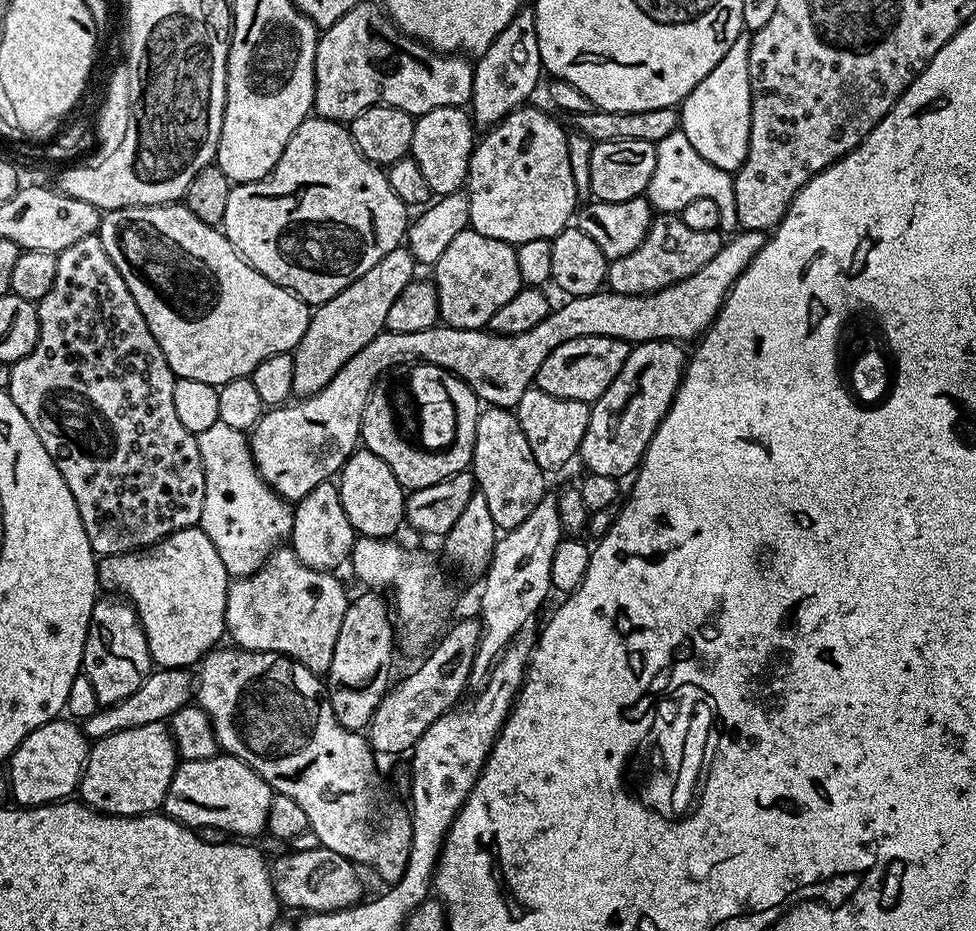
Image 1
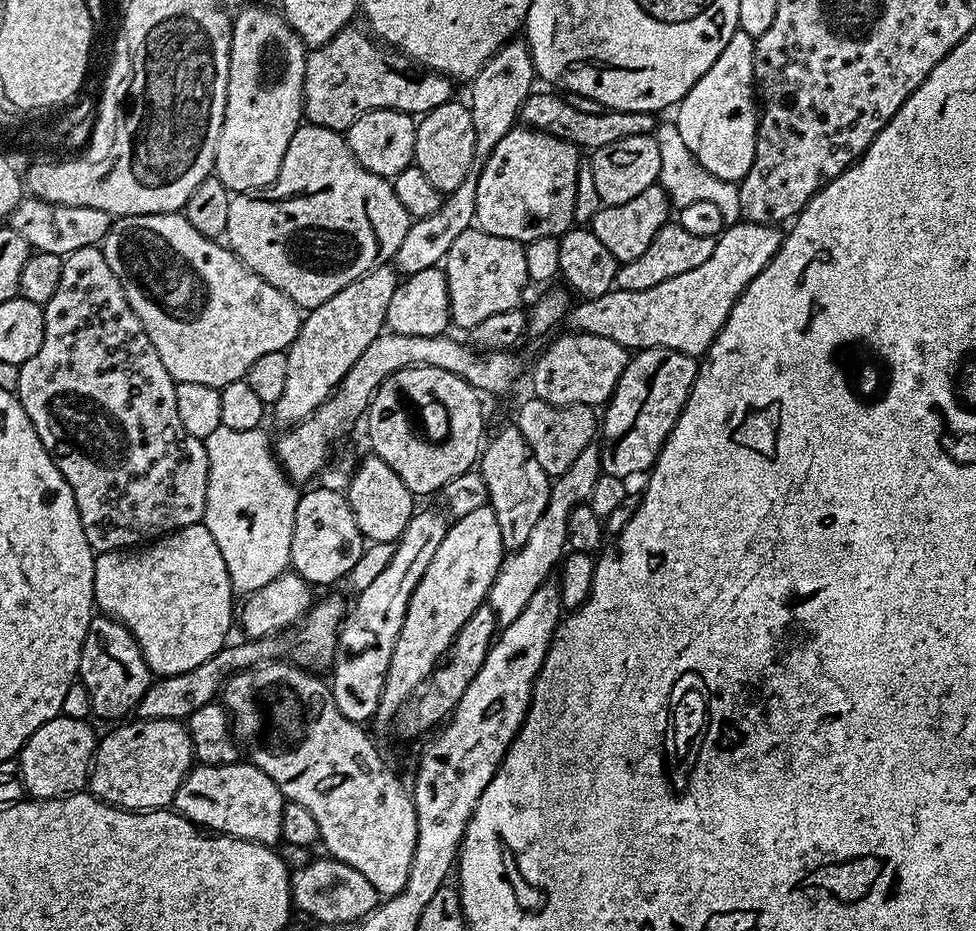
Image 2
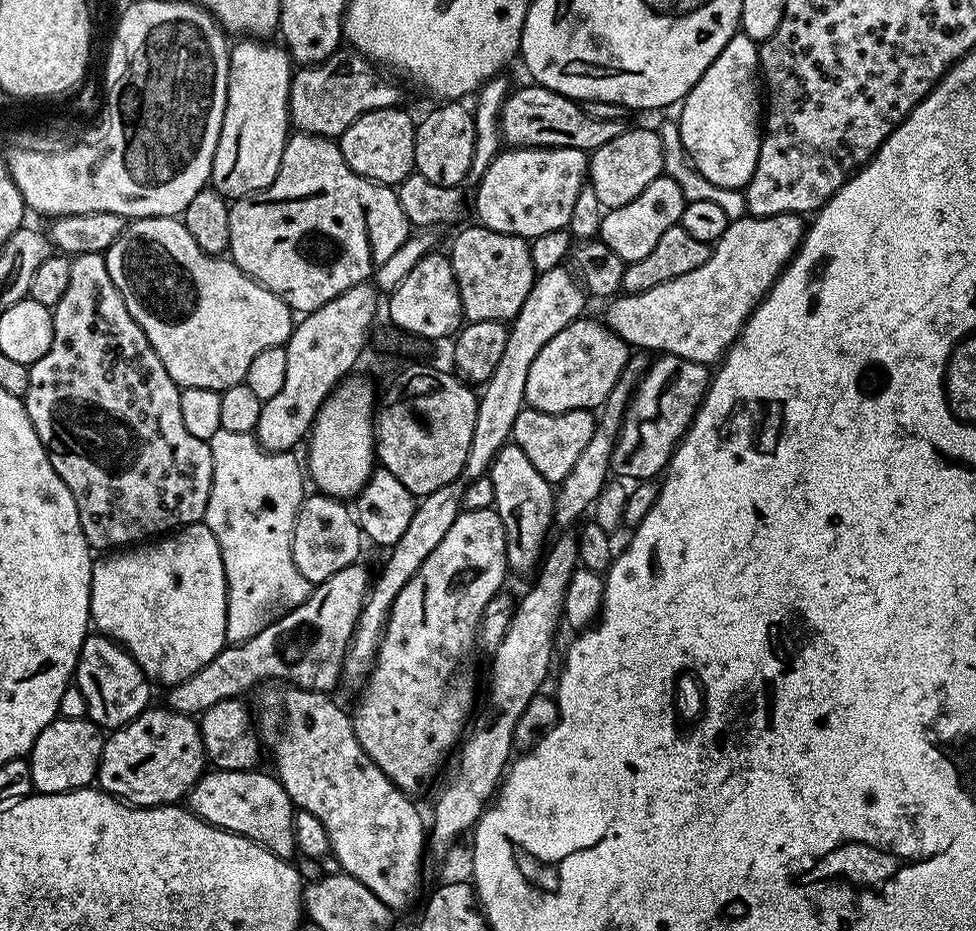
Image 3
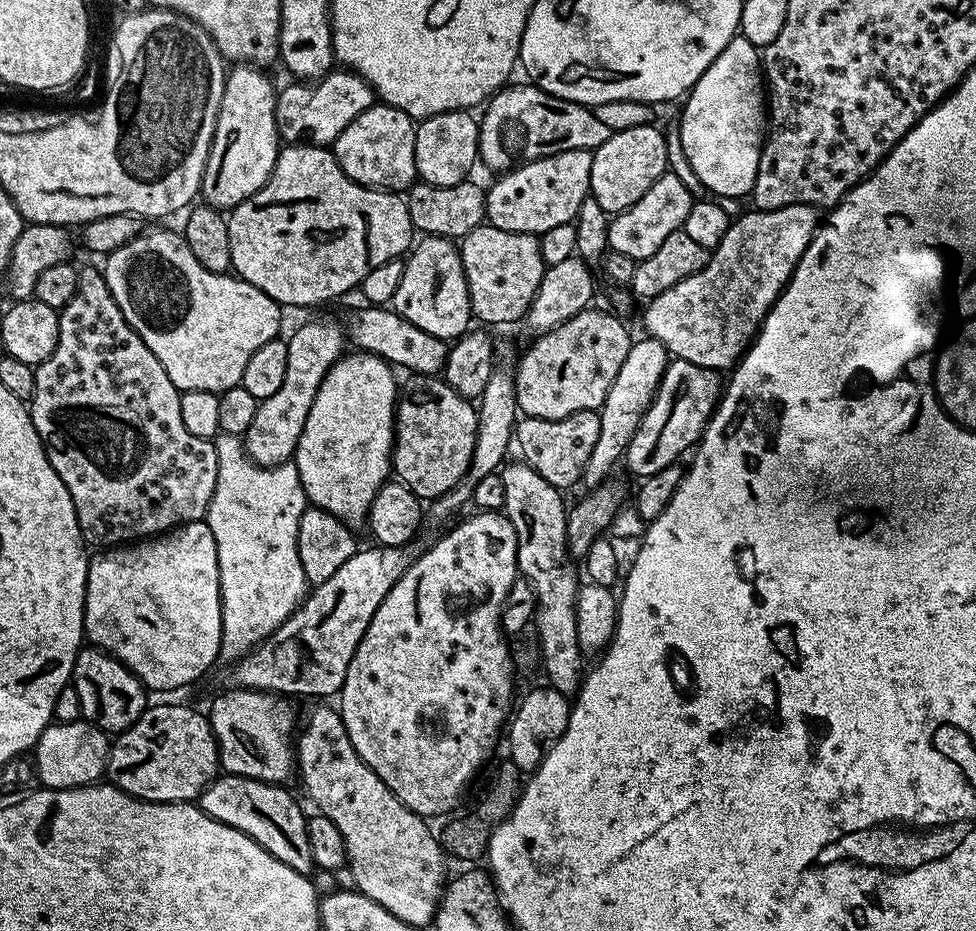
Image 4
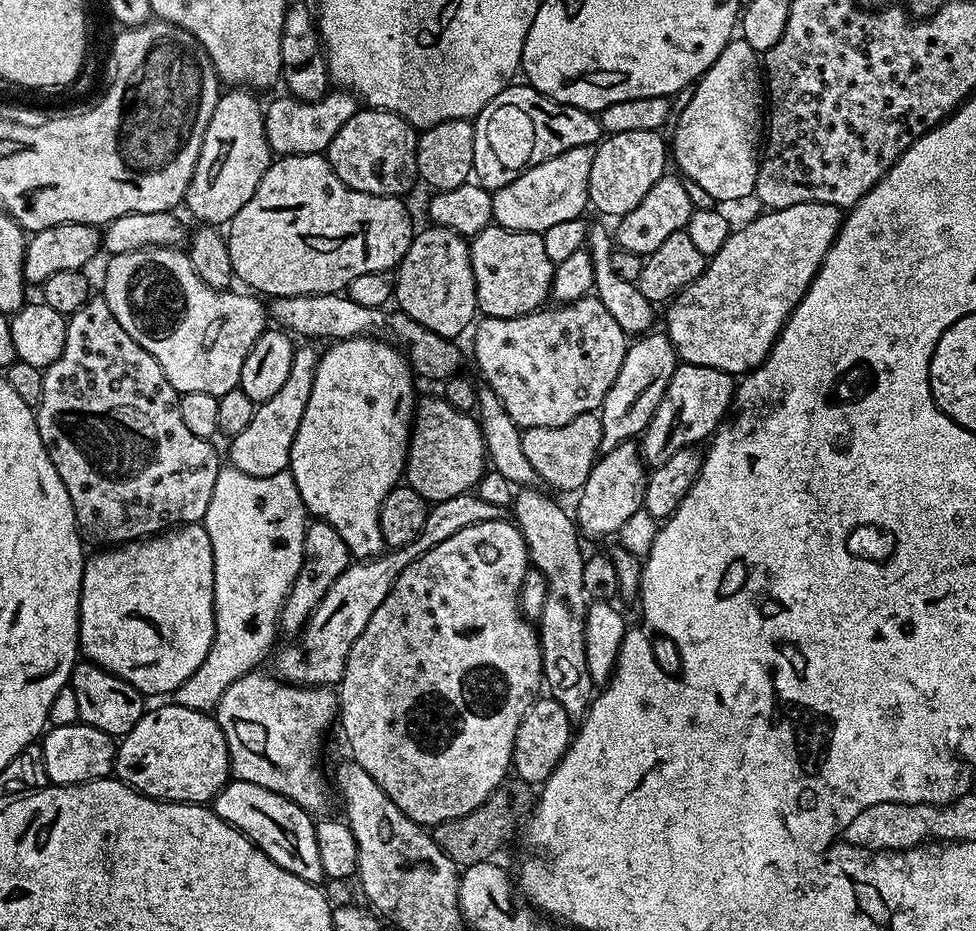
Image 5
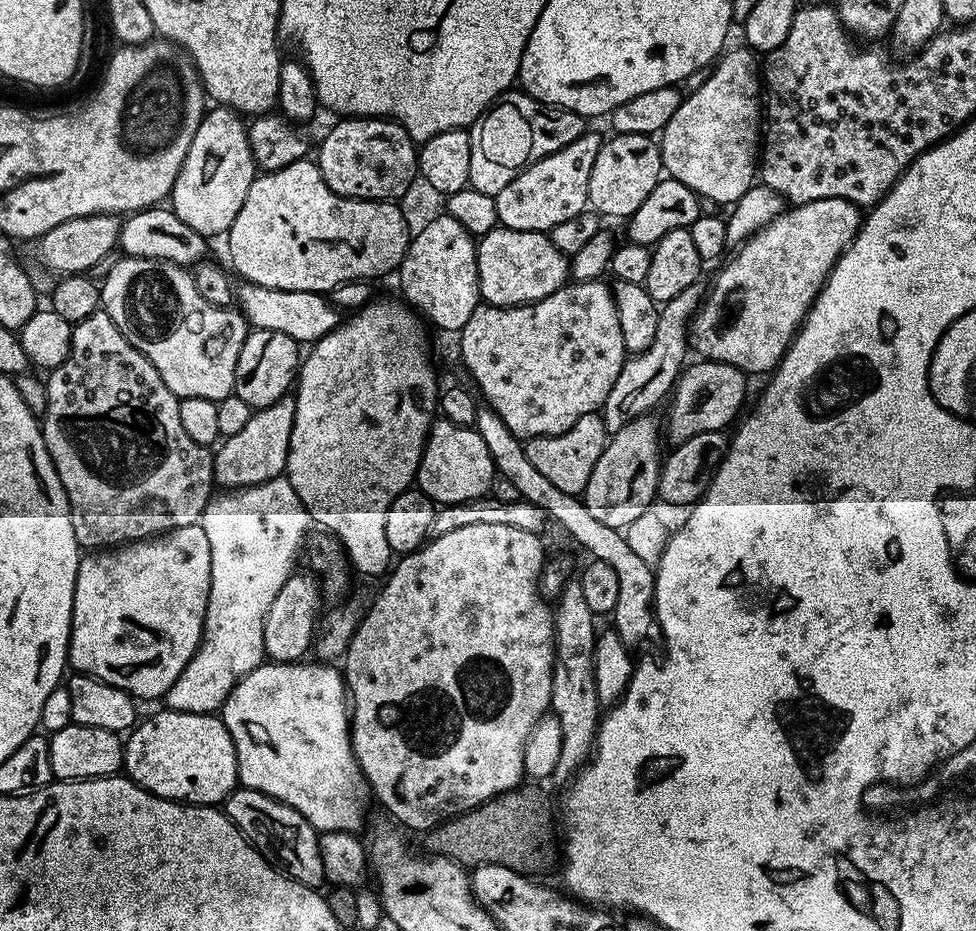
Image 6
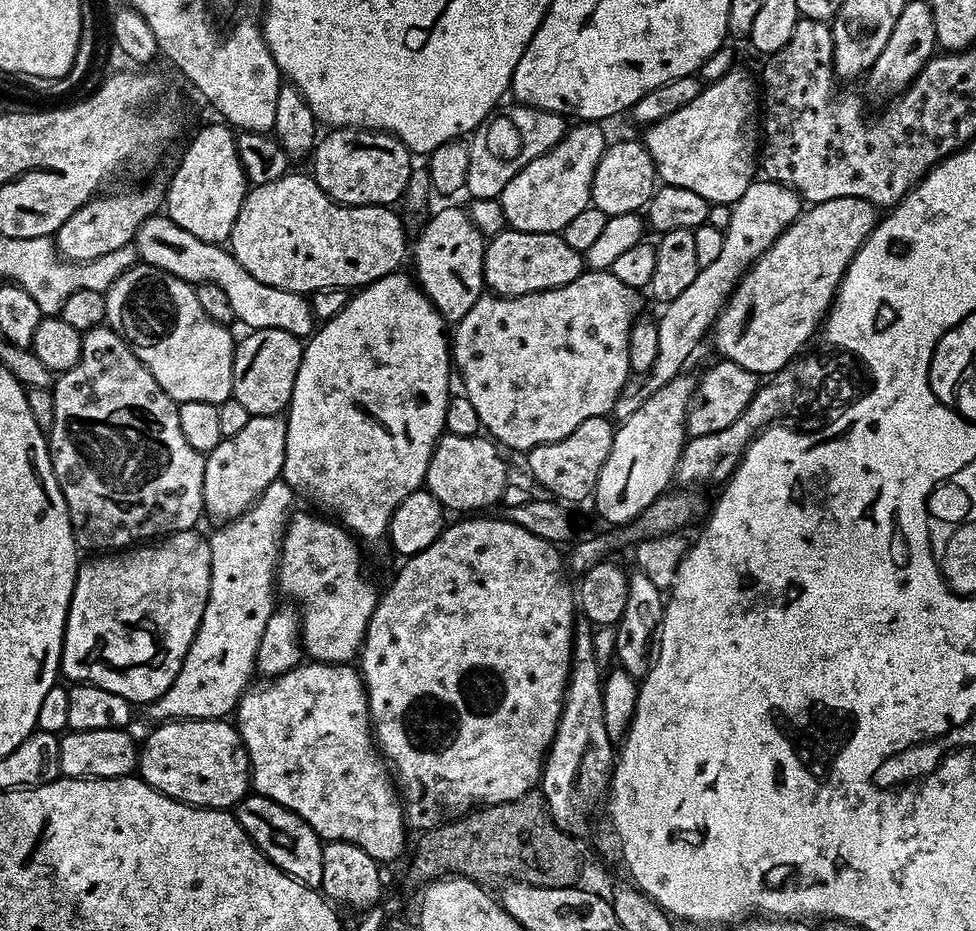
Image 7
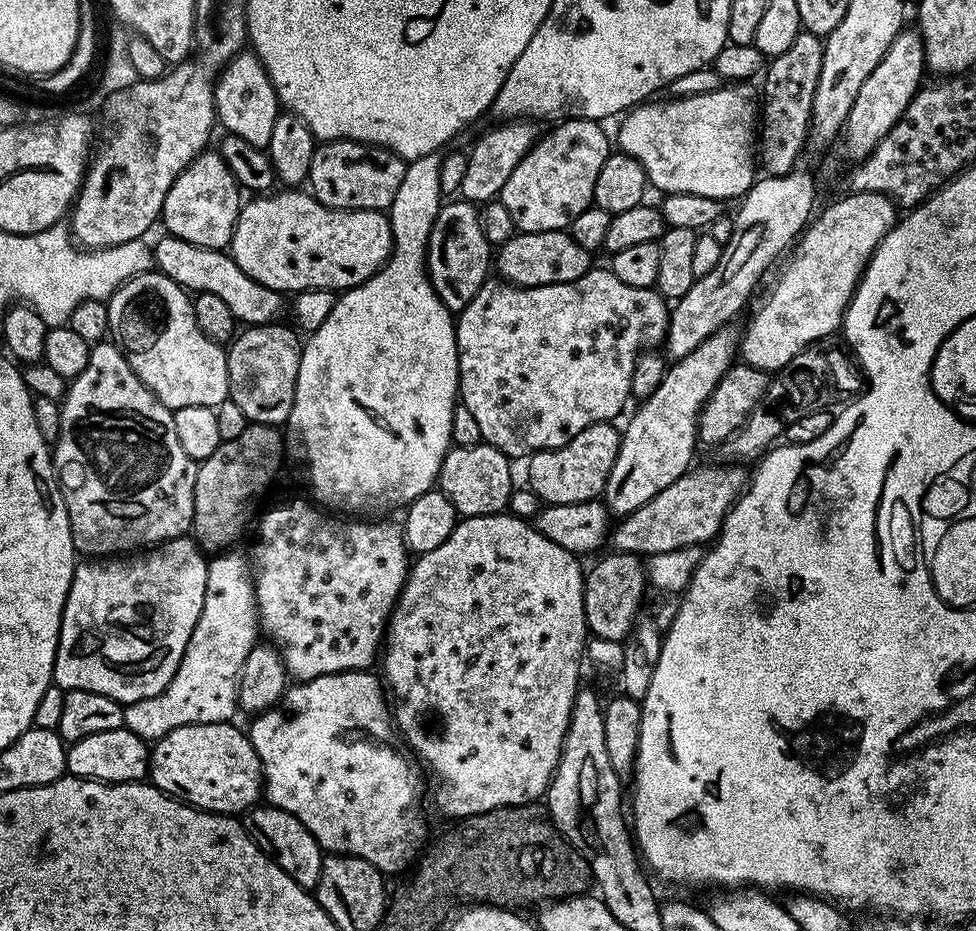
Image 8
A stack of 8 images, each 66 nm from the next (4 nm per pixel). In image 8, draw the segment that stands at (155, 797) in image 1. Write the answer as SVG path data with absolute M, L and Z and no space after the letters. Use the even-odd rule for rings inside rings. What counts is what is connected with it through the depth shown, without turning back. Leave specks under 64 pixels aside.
M187 724L159 737L151 745L148 757L151 784L173 800L183 800L204 812L247 812L261 799L264 772L252 741L234 725Z

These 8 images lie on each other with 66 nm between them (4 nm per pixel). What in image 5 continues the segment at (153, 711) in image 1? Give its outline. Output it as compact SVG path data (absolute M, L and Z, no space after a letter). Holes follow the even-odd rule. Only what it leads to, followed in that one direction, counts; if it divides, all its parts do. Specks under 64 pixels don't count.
M475 491L463 492L454 498L446 498L442 502L432 504L426 514L426 522L422 522L422 530L406 546L385 550L370 560L356 560L349 564L344 573L333 582L325 597L310 614L309 620L299 633L300 648L296 644L288 644L285 648L277 647L271 657L272 668L277 680L285 684L303 684L305 686L336 686L346 670L346 658L350 654L350 646L358 642L358 634L366 630L366 622L370 622L370 614L382 606L386 594L398 582L402 570L410 566L422 554L434 550L450 534L458 534L458 530L466 530L466 526L474 526L478 522L505 519L506 509L486 502Z

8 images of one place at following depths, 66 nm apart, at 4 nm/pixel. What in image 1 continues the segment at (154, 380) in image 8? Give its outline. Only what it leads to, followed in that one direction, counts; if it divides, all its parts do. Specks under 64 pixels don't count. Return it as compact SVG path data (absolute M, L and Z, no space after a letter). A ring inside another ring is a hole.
M183 202L114 208L105 211L100 217L98 235L102 246L106 246L106 254L110 254L110 262L114 262L114 266L118 266L118 274L122 274L126 286L130 286L130 294L134 294L134 302L138 302L138 310L142 310L142 318L146 318L146 326L150 326L150 334L154 334L170 370L177 378L195 378L197 382L210 382L219 386L234 378L251 377L254 366L258 366L258 362L262 362L262 358L270 358L270 354L279 352L292 352L298 346L302 334L306 334L310 315L309 305L298 299L292 292L287 292L282 286L270 282L270 278L258 274L258 270L254 270L254 266L250 266L238 255L234 246L217 225L202 222L202 218L197 218L189 210L188 205Z

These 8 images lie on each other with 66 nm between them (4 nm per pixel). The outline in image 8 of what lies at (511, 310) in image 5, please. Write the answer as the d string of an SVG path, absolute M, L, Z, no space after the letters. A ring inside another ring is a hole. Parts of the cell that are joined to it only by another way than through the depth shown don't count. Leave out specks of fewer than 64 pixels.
M517 231L506 243L499 245L494 256L494 268L509 284L519 284L521 288L530 286L550 286L565 284L582 278L594 267L593 253L588 252L578 242L574 242L571 231L522 232Z

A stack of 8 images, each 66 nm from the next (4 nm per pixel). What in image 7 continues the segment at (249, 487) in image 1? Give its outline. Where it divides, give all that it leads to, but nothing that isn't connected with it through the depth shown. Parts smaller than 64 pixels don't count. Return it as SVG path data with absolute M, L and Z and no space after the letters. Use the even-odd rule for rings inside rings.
M283 478L270 482L264 493L239 518L221 523L217 527L220 529L211 533L208 542L212 555L210 594L206 610L194 634L194 642L190 642L190 650L186 650L178 678L174 678L166 694L147 705L146 712L153 716L153 721L219 720L235 713L236 705L249 687L248 679L256 672L258 644L262 641L262 632L274 609L274 577L280 558L280 541L284 539L284 529L294 512L292 500L294 501L292 487Z

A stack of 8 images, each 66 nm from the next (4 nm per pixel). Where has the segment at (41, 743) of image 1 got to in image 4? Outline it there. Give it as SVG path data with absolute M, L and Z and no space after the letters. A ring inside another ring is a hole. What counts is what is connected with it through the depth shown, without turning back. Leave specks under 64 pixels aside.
M83 718L69 724L57 724L53 722L40 735L34 749L37 781L45 788L82 788L86 784L95 784L105 775L108 767L109 747L109 733L96 728Z

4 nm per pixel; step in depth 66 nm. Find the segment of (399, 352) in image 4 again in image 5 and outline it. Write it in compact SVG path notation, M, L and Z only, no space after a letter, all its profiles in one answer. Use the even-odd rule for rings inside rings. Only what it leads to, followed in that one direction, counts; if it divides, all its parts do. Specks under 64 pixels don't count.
M327 292L317 296L278 296L271 301L271 304L271 319L277 320L280 323L277 325L281 329L291 330L297 337L313 336L316 340L325 339L324 341L328 342L352 340L355 336L368 333L383 333L380 331L388 324L387 335L391 343L403 352L405 360L411 364L413 373L417 377L425 376L428 380L443 382L461 371L460 348L456 345L459 343L447 336L434 334L434 330L426 330L426 326L414 322L414 318L410 318L402 311L393 310L387 316L387 311L383 307L367 308L352 301L347 294L338 292Z

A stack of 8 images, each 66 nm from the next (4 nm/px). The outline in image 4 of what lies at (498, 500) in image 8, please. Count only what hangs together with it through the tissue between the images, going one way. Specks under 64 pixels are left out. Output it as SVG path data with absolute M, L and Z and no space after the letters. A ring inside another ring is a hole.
M412 374L407 379L396 402L396 439L390 445L392 472L421 501L431 502L466 474L474 454L478 408L473 401L454 394L439 375Z

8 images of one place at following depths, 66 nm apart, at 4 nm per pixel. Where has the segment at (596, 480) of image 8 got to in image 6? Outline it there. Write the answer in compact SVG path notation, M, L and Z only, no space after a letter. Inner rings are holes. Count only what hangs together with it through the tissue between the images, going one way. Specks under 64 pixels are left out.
M600 412L582 414L570 430L557 436L536 436L524 444L527 459L541 476L551 485L558 487L568 495L579 497L586 490L586 482L590 482L590 474L594 474L594 466L598 466L598 458L602 458L602 450L608 444L610 433L604 424Z

